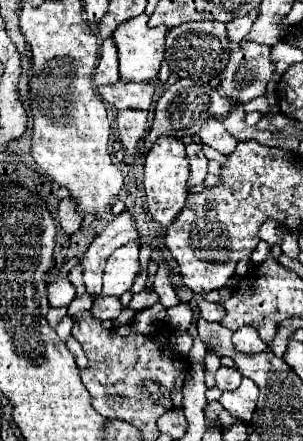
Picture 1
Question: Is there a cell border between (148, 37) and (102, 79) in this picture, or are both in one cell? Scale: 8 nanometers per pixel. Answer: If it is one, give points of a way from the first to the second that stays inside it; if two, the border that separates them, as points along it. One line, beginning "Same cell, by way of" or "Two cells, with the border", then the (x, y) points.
Two cells, with the border (112, 37), (114, 44), (117, 48), (117, 61), (119, 65), (120, 81)

